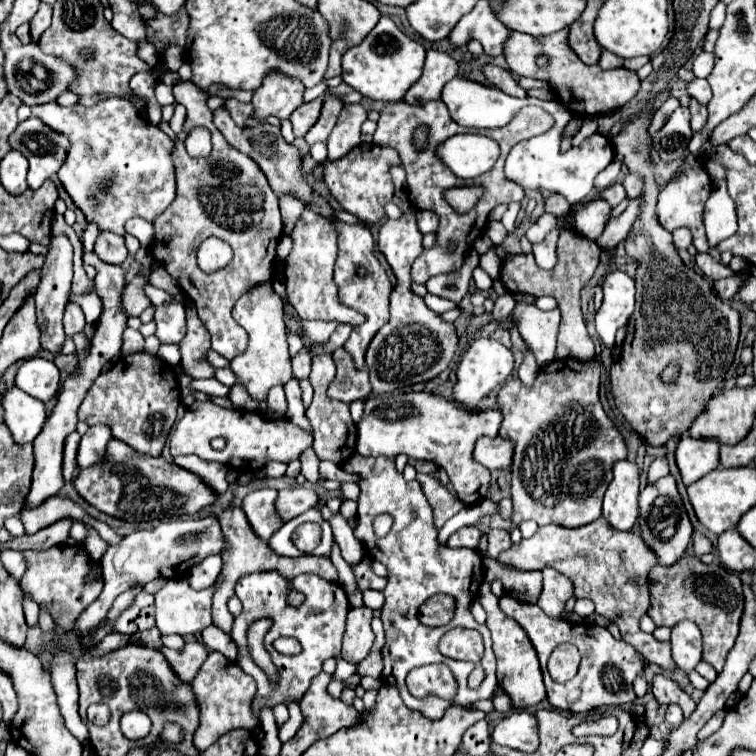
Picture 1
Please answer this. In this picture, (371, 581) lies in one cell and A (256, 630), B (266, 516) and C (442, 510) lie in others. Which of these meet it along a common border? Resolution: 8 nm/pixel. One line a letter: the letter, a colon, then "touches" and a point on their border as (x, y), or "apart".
A: apart
B: apart
C: apart

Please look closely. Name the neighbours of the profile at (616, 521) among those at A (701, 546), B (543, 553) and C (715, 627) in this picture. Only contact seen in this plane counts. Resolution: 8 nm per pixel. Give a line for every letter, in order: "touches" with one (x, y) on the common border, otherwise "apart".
A: apart
B: touches (615, 527)
C: apart

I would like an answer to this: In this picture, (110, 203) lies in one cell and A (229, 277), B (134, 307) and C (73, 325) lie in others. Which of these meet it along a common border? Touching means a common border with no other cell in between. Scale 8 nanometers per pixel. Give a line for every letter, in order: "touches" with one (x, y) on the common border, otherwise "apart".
A: touches (175, 179)
B: apart
C: apart

